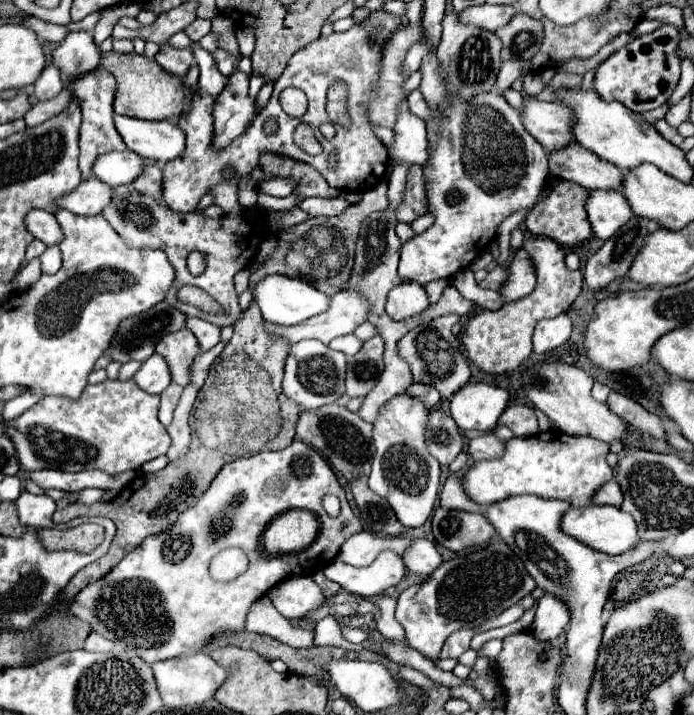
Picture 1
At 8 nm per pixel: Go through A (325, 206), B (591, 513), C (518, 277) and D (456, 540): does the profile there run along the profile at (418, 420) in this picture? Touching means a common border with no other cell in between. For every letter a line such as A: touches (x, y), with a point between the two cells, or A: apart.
A: apart
B: apart
C: apart
D: touches (431, 512)

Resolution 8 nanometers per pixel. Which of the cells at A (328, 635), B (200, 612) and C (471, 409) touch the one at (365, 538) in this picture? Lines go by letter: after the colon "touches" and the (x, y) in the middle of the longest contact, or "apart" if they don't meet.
A: apart
B: touches (346, 541)
C: apart

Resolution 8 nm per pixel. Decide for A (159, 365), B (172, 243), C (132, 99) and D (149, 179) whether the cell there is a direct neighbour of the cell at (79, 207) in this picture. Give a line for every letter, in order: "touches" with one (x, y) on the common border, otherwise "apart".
A: apart
B: touches (109, 202)
C: apart
D: apart

